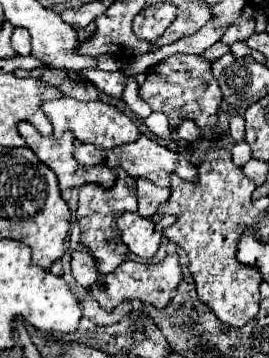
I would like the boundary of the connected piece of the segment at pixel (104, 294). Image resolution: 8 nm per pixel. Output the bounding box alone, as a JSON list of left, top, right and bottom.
[89,253,183,311]

